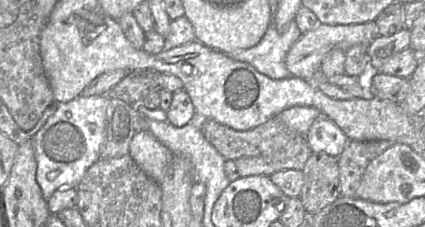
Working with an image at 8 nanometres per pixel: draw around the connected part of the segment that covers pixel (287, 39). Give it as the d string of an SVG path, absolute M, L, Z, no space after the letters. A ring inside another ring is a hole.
M273 17L257 45L224 54L233 60L250 64L259 73L271 79L284 79L290 76L285 65L287 53L301 35L295 20L288 24L285 31L278 31Z

